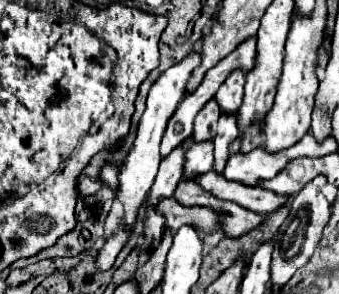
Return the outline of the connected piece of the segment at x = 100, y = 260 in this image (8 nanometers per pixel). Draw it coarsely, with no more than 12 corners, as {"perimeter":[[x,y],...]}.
{"perimeter":[[197,51],[167,69],[121,165],[119,229],[105,235],[97,271],[113,267],[161,163],[159,143],[201,63]]}

